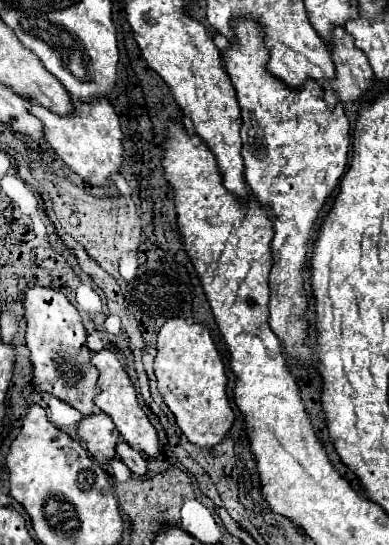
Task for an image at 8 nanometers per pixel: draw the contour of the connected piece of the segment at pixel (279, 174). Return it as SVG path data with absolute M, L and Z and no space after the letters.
M248 16L232 18L230 28L234 30L236 44L228 44L222 52L222 58L226 62L226 72L232 78L232 86L238 94L238 104L242 108L242 158L244 158L244 178L254 192L254 196L272 208L274 216L274 238L272 238L272 272L270 272L270 318L268 324L274 330L274 334L280 336L284 348L288 354L300 356L302 362L306 360L306 354L310 352L308 346L308 324L306 324L306 306L308 300L304 296L302 288L302 264L306 258L306 240L312 234L314 222L318 218L318 212L322 210L326 198L334 192L338 186L346 162L348 162L348 146L350 146L350 124L344 114L342 104L338 102L334 110L330 110L322 96L324 90L316 80L306 80L300 88L286 88L282 80L272 76L266 70L268 64L268 48L264 46L262 36L262 24L258 20L252 20Z

